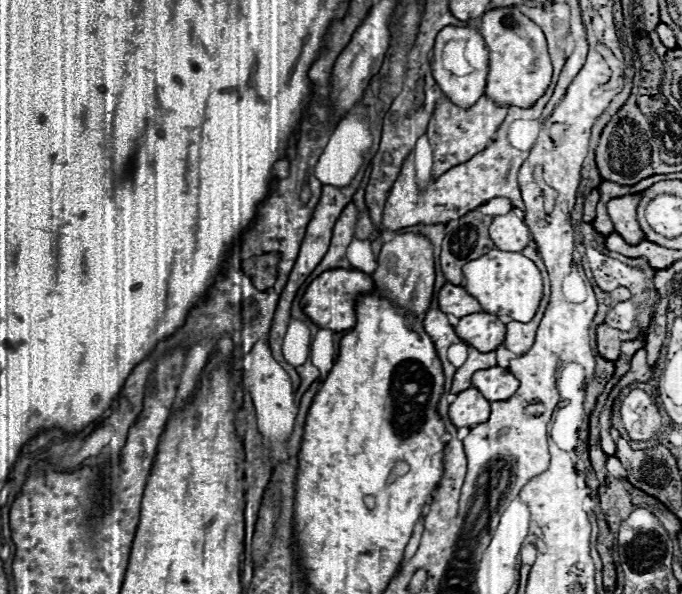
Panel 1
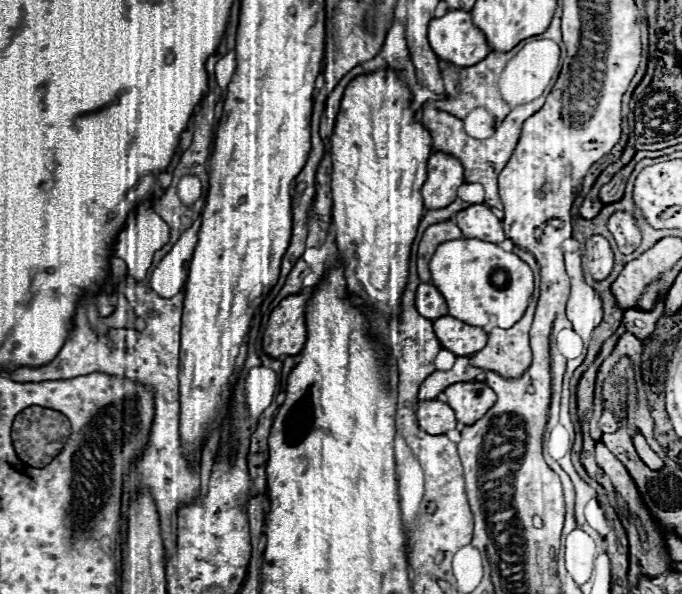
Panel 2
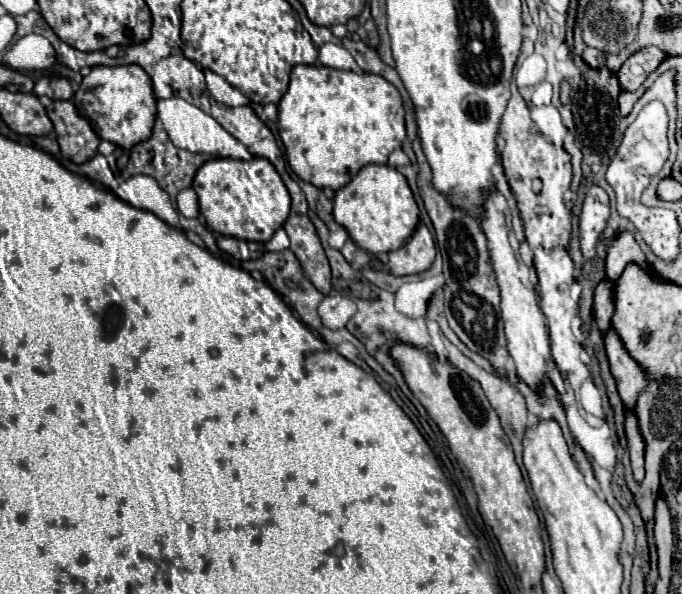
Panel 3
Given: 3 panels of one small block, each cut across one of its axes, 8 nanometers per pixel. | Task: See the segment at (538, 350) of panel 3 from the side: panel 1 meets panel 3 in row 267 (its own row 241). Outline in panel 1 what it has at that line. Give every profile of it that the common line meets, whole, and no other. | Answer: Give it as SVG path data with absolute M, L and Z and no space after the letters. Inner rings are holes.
M514 212L494 216L490 224L490 238L496 248L504 248L508 252L522 252L530 240L530 230L522 218Z

